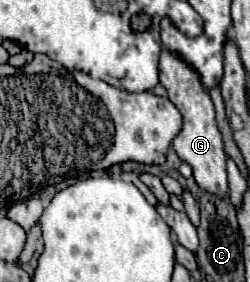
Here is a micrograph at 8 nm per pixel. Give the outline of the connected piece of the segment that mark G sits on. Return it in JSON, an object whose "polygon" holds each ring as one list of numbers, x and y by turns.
{"polygon":[[162,49,160,55,160,83,168,91,168,99,178,107,178,111,184,117,184,127,174,139,174,149,182,161,186,161,192,167,194,179,202,191,208,191,216,197,228,195,228,181,226,181,226,153,222,135,218,131,216,119,214,119,214,105,208,95,208,91,202,87,198,73,186,65,178,55]]}

